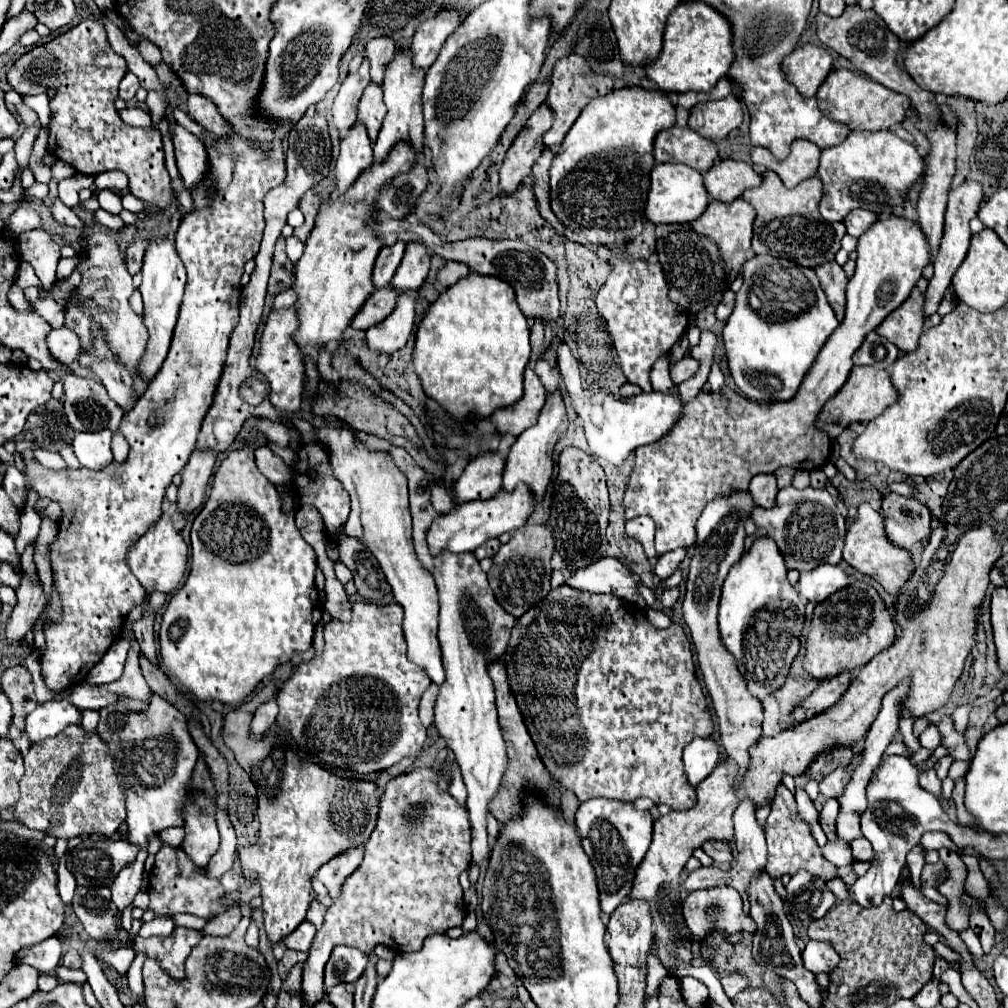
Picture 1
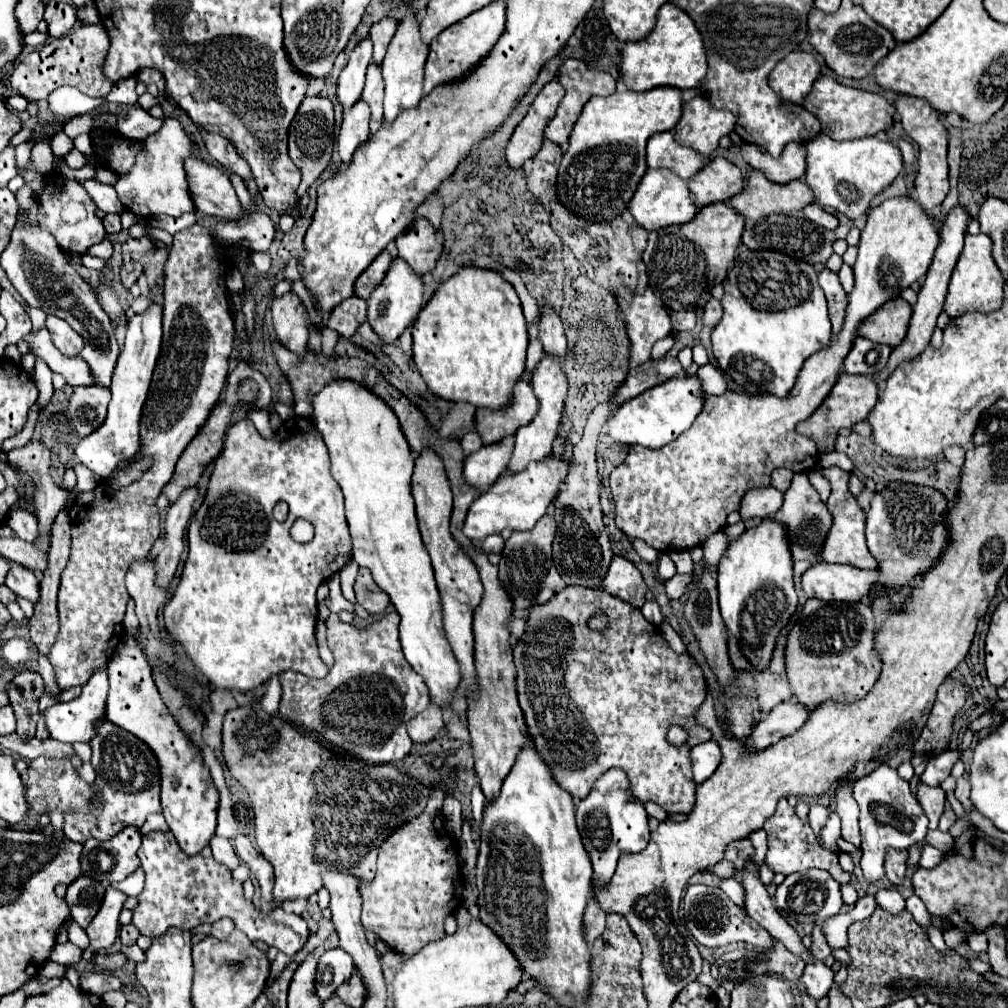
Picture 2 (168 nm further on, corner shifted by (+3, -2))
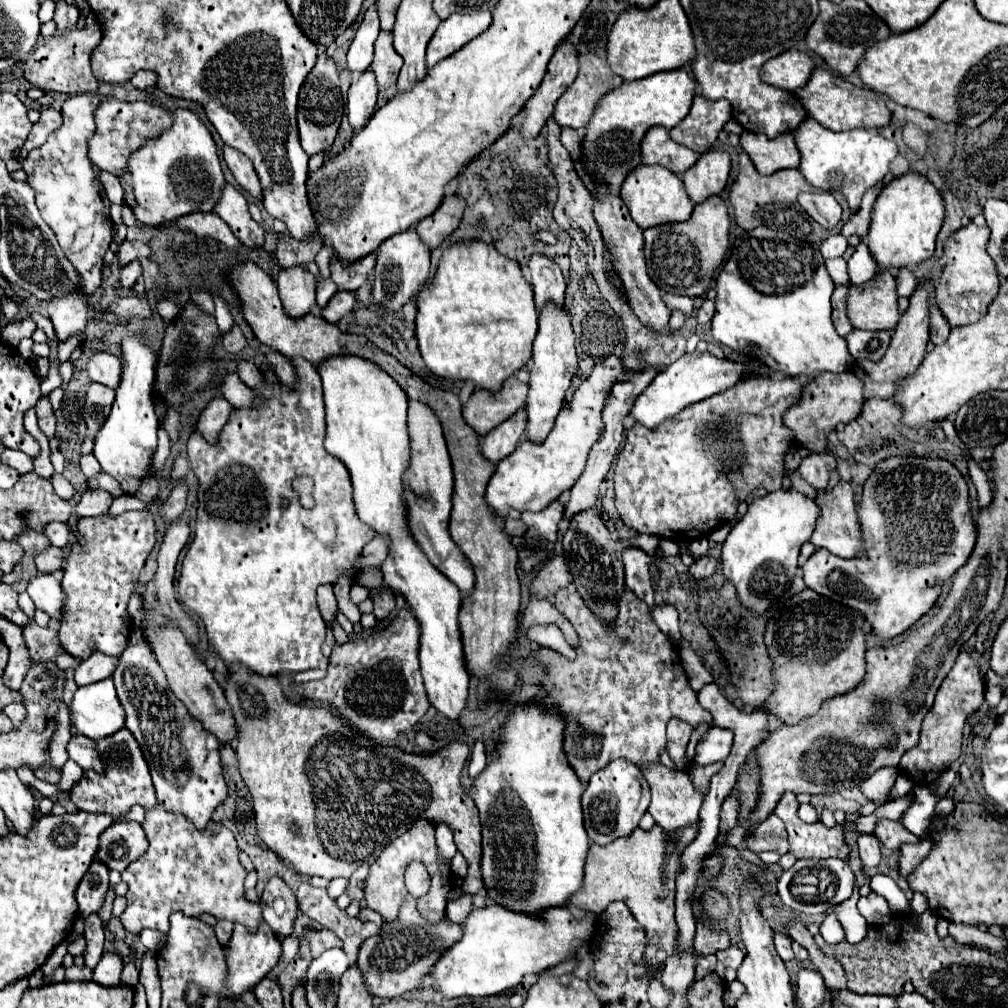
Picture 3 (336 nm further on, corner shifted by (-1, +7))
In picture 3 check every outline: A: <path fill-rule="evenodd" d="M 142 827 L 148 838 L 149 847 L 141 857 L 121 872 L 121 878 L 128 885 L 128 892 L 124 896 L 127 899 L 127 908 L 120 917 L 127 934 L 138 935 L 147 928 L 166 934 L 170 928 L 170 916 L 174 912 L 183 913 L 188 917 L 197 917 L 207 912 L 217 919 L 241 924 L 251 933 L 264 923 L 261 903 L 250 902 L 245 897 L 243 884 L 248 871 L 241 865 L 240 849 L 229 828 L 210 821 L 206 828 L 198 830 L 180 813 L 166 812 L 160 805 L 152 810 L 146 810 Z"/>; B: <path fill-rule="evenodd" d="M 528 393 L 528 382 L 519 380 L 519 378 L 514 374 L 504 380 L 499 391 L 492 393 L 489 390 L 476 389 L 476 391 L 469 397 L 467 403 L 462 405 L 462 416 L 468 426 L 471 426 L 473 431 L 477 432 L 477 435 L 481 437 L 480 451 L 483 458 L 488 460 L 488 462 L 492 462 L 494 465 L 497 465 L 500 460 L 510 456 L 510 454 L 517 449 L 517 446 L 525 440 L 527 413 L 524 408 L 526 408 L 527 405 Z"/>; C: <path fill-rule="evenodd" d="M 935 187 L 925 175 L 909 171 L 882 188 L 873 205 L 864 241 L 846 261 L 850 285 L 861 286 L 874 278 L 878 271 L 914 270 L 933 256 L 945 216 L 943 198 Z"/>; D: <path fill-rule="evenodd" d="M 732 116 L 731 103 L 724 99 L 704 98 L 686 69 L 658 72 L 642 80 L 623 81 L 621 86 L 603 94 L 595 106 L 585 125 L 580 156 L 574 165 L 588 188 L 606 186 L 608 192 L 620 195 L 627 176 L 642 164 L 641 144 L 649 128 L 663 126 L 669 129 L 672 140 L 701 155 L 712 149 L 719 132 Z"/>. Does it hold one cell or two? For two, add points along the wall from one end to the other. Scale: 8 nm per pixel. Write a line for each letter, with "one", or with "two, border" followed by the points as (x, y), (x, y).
A: one
B: two, border (523, 409), (510, 415), (481, 438)
C: two, border (864, 241), (871, 259), (878, 270)
D: two, border (697, 90), (692, 98), (688, 112), (669, 129)

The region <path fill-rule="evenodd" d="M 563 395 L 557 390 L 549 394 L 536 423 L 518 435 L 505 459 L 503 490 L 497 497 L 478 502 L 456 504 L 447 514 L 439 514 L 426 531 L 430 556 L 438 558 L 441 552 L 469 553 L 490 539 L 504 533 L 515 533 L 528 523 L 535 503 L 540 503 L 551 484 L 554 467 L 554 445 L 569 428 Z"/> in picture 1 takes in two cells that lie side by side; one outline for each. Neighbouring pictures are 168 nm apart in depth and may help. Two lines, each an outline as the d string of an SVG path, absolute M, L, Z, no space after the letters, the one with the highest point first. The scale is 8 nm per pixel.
M557 390L549 394L544 407L536 423L528 427L518 435L514 445L510 447L507 459L505 459L503 474L503 490L512 493L519 483L528 486L531 498L536 504L540 503L545 496L546 488L551 484L552 470L554 467L553 451L554 445L561 439L569 428L569 417L567 416L563 395Z
M519 483L512 493L501 490L497 497L478 502L456 504L447 514L439 514L426 531L430 556L438 558L441 552L469 553L490 539L504 533L515 533L528 523L535 501L531 498L530 488Z

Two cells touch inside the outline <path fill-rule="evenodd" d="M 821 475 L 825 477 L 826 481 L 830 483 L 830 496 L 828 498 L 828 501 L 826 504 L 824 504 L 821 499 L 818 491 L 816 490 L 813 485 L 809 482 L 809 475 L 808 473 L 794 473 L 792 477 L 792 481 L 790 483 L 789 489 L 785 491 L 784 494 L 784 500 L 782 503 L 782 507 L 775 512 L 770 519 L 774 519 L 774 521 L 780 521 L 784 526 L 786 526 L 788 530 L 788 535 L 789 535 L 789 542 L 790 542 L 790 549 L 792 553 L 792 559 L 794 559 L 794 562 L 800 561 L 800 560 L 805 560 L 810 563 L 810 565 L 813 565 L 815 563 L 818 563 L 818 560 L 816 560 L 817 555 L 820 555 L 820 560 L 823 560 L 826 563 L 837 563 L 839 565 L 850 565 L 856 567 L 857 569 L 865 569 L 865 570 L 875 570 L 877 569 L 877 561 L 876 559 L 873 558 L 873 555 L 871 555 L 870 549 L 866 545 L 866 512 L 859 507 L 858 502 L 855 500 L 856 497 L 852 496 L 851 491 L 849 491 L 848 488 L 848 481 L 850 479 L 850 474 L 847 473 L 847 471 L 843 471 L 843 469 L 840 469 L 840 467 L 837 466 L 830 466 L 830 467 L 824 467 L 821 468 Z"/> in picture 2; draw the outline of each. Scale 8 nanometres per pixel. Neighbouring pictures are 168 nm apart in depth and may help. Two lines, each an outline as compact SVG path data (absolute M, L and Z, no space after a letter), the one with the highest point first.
M830 466L821 468L821 475L830 483L831 492L826 507L832 515L832 525L820 550L820 560L826 563L850 565L859 570L877 569L877 561L866 545L866 512L859 507L856 497L852 496L848 488L850 474L840 467Z
M794 473L792 479L789 489L785 491L782 507L770 519L786 526L794 562L805 560L813 565L818 563L816 557L820 555L828 529L831 528L832 515L821 501L816 488L809 482L808 473Z

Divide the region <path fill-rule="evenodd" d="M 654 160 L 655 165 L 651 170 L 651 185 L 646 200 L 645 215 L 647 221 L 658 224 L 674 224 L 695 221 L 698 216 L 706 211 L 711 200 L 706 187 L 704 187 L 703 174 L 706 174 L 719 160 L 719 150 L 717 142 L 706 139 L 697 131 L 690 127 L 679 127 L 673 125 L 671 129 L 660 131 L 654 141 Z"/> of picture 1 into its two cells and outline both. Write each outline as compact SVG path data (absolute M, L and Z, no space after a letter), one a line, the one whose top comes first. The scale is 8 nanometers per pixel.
M676 124L658 133L653 154L655 163L685 163L703 174L720 159L717 142Z
M655 163L651 170L651 185L646 200L647 221L658 224L674 224L695 221L706 211L711 200L704 187L703 173L685 163Z

